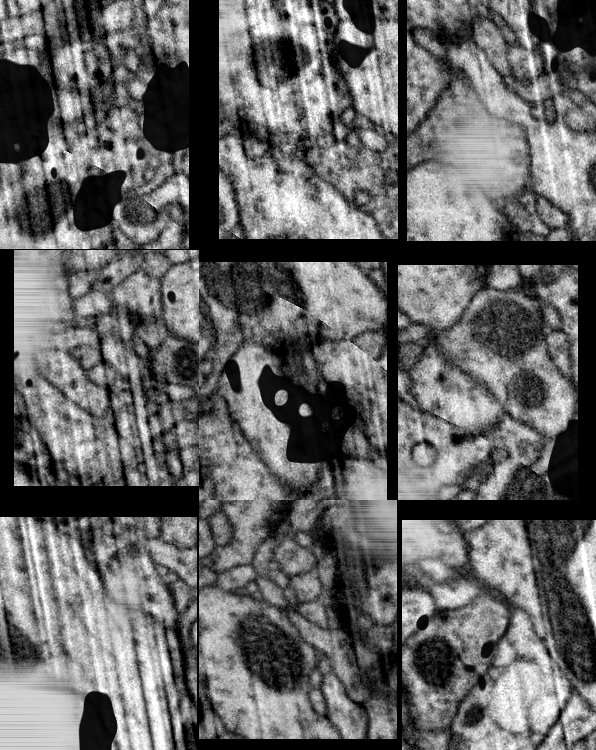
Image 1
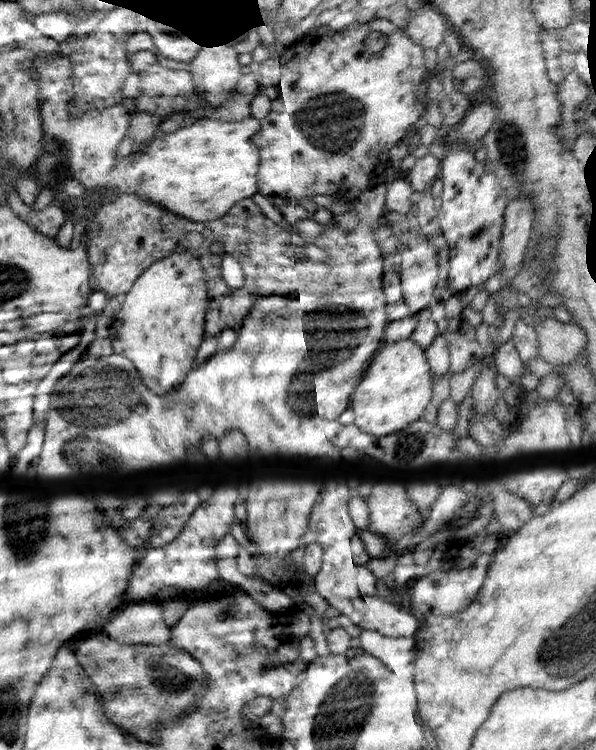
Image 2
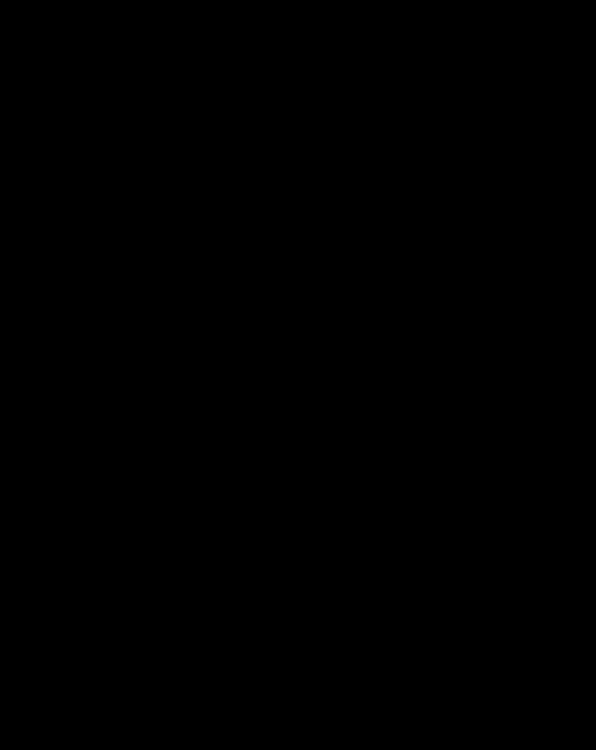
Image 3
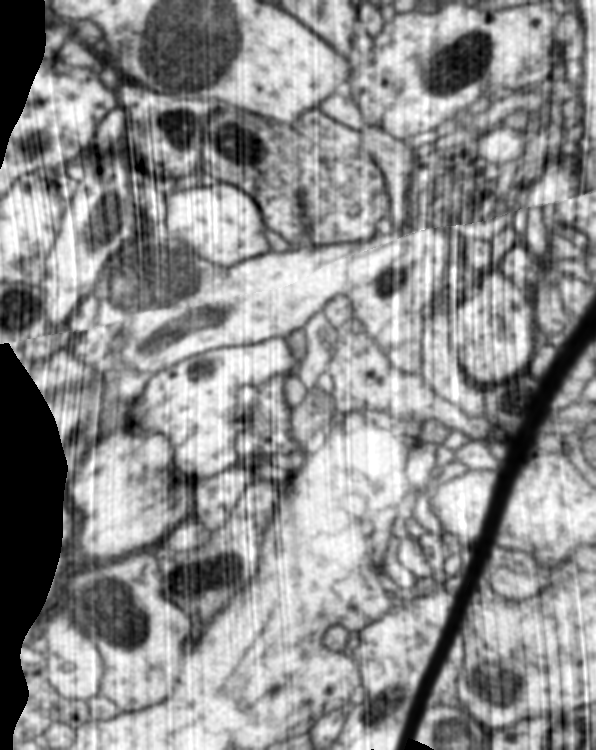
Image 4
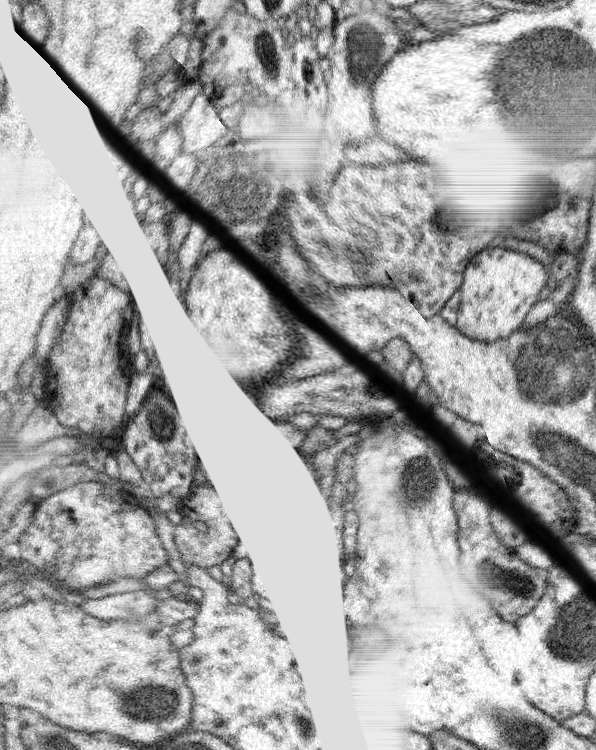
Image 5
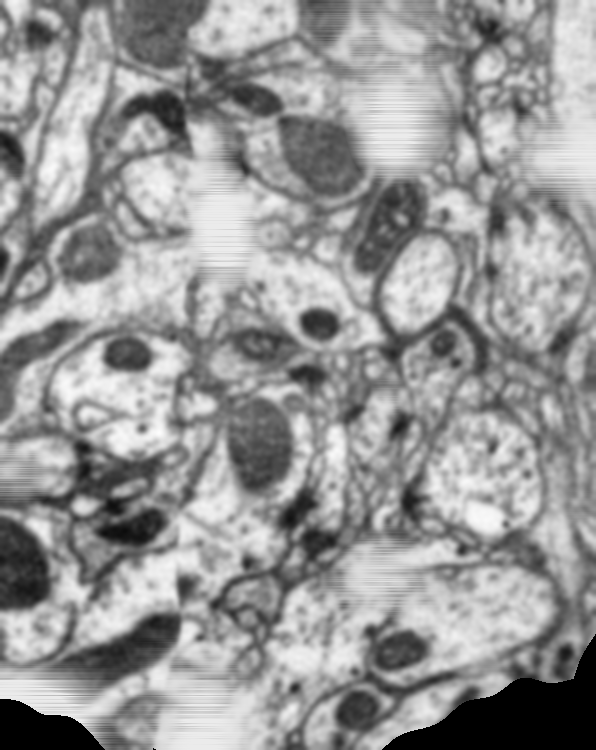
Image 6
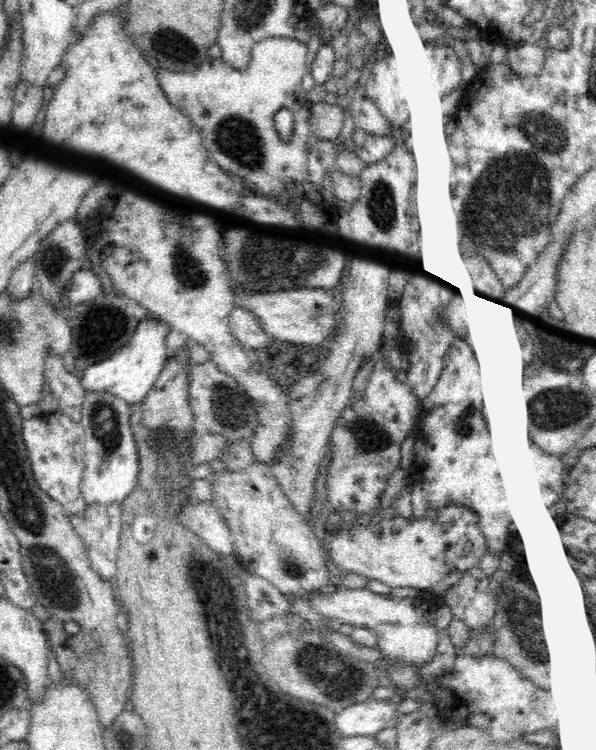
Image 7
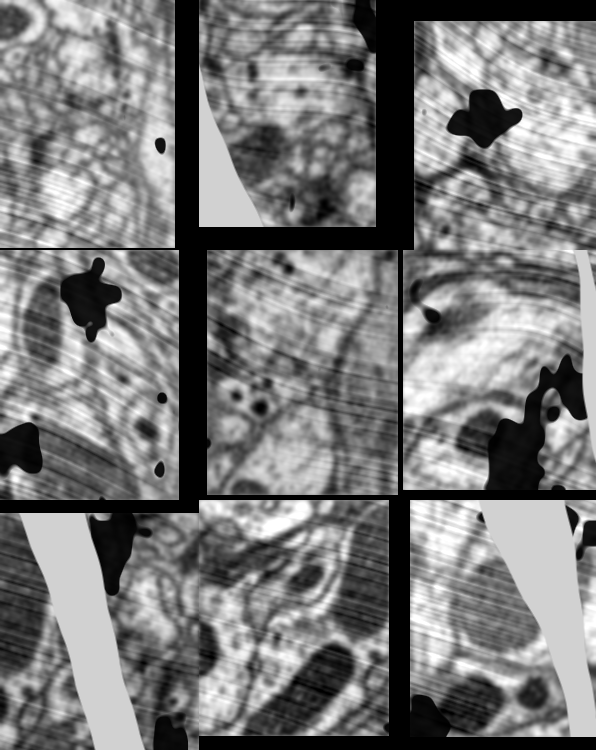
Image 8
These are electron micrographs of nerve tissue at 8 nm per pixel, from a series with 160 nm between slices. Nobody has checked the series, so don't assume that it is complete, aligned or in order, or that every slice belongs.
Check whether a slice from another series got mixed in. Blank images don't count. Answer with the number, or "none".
7

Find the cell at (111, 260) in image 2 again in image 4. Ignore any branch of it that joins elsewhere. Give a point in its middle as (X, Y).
(318, 182)

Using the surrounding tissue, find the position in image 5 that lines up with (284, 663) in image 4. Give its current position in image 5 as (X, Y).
(420, 657)

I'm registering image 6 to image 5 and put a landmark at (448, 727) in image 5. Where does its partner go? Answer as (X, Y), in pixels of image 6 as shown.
(135, 695)

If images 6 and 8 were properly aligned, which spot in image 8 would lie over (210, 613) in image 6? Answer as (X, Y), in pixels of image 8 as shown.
(20, 731)

